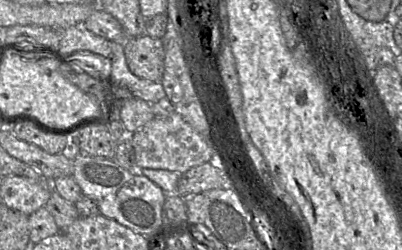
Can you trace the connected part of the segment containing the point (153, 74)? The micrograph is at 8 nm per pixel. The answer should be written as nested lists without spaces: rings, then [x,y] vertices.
[[[142,35],[127,38],[123,44],[126,63],[139,78],[160,82],[164,72],[164,49],[161,39]]]

